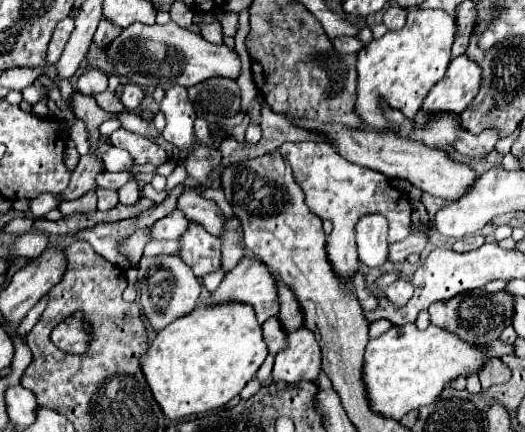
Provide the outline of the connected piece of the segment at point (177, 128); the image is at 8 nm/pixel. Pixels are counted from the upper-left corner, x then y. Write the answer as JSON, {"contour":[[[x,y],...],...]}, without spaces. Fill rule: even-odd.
{"contour":[[[175,85],[165,91],[165,97],[161,101],[161,111],[167,117],[167,125],[163,129],[165,141],[191,149],[195,135],[193,135],[193,121],[195,121],[195,109],[187,97],[187,87]]]}

